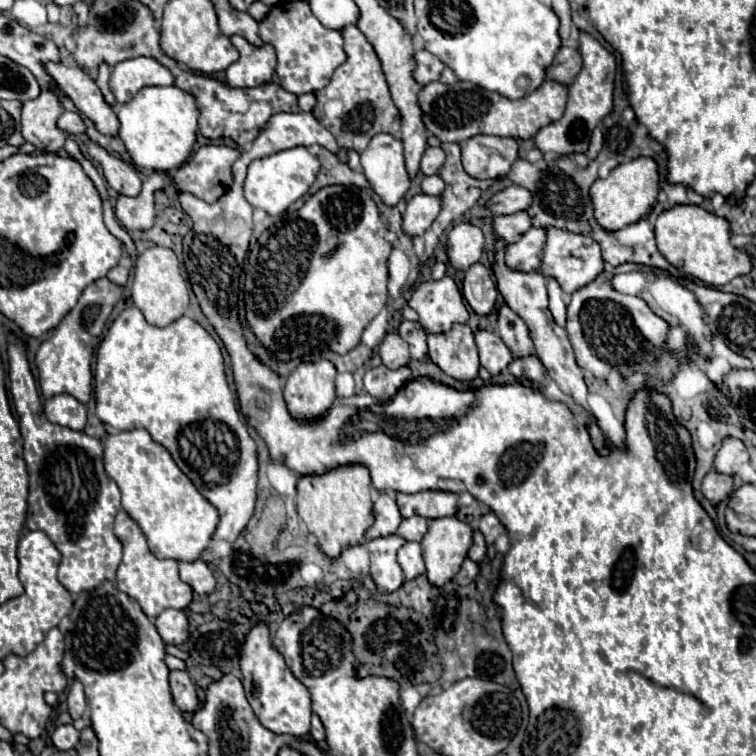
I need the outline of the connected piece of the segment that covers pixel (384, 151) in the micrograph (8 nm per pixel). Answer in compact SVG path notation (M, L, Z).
M375 135L361 153L361 165L371 189L387 207L395 207L411 187L403 161L403 143L393 135Z

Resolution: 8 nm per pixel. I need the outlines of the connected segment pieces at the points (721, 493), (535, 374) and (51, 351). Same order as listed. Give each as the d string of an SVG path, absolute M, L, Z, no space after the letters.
M707 473L701 485L701 491L705 495L705 499L719 503L725 501L731 493L733 493L733 477L731 475L721 475L721 473Z
M535 355L513 359L513 363L509 365L509 371L513 377L517 377L521 381L533 381L533 383L539 383L541 387L547 385L545 367L541 365L541 361Z
M107 277L97 279L95 283L87 285L83 293L77 299L77 305L63 317L63 321L53 329L51 337L47 337L37 353L35 353L35 365L39 369L39 387L45 399L69 393L81 403L87 403L91 399L93 387L93 375L91 375L91 359L93 349L101 339L101 333L105 329L107 317L113 311L115 303L121 299L121 287L111 283Z

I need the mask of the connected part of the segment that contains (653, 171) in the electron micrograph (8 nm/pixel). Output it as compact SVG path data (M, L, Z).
M637 157L633 161L617 165L607 179L597 179L591 185L591 203L597 223L607 229L623 229L631 223L637 223L641 217L647 217L657 203L657 163L651 157Z

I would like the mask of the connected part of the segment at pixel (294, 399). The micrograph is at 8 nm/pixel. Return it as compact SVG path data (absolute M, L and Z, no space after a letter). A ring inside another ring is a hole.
M327 359L301 363L285 381L285 401L293 419L313 421L327 415L335 401L335 367Z

